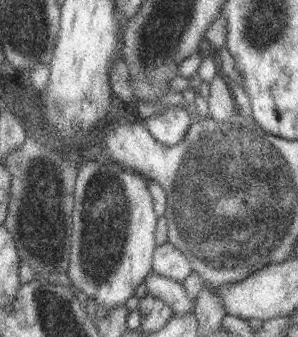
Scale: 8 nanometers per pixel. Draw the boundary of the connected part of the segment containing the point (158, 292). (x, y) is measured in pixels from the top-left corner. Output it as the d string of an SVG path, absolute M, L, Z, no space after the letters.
M152 271L144 276L144 283L146 285L146 294L167 304L173 315L191 312L192 299L186 295L182 283L154 274Z

